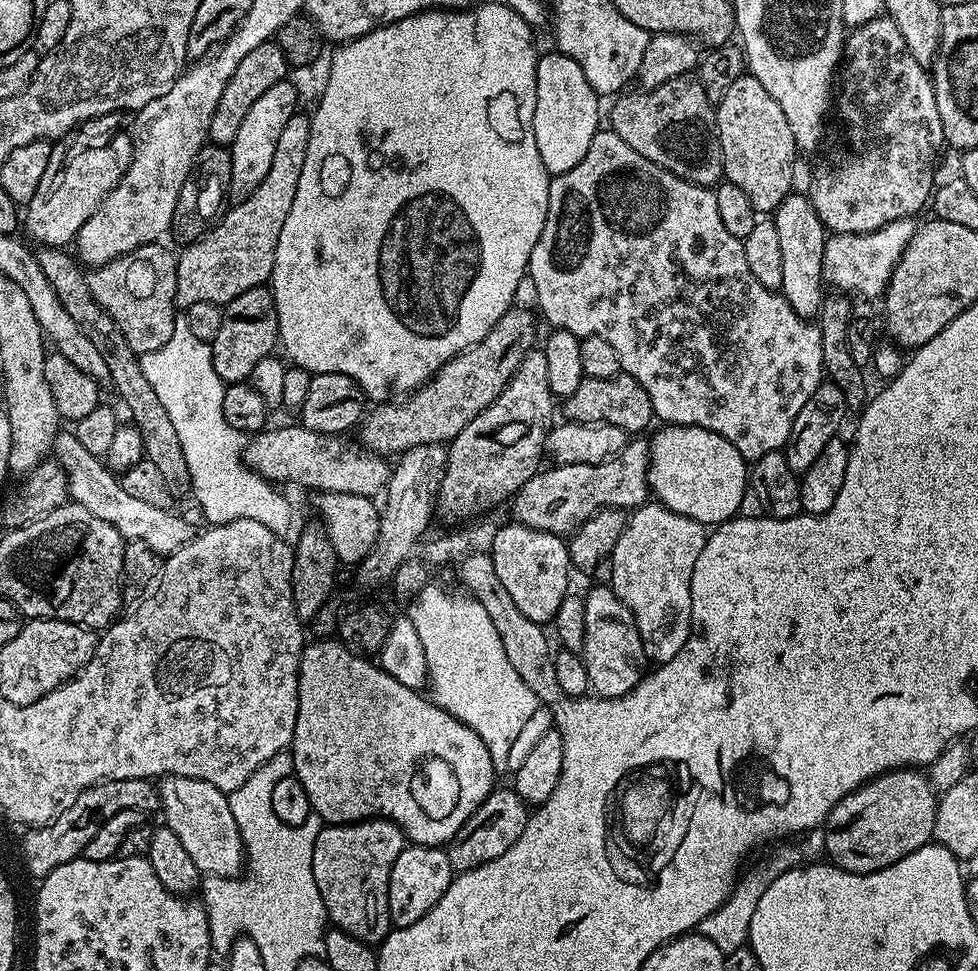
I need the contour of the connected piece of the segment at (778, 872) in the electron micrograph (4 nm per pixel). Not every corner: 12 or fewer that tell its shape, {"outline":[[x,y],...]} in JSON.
{"outline":[[812,829],[743,871],[698,932],[725,954],[745,947],[758,899],[774,879],[825,855]]}

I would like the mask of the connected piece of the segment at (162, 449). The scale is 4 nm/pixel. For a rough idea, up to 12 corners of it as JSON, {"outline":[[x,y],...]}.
{"outline":[[67,251],[36,261],[70,318],[101,352],[111,387],[174,496],[191,480],[174,424],[139,355]]}

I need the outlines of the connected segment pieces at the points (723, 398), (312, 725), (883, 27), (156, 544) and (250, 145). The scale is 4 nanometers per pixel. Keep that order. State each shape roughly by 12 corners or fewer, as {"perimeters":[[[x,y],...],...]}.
{"perimeters":[[[594,134],[527,275],[755,462],[825,379],[715,191]],[[316,640],[292,770],[325,825],[439,848],[492,793],[486,742]],[[887,14],[847,33],[848,149],[813,178],[832,234],[915,217],[946,144]],[[71,431],[55,460],[73,503],[169,556],[196,535],[177,511],[131,497]],[[291,79],[250,106],[230,146],[228,200],[266,178],[274,145],[297,115]]]}

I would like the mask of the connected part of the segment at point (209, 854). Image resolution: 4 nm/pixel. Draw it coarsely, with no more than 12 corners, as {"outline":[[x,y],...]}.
{"outline":[[165,776],[163,823],[204,876],[239,877],[246,857],[228,793]]}

